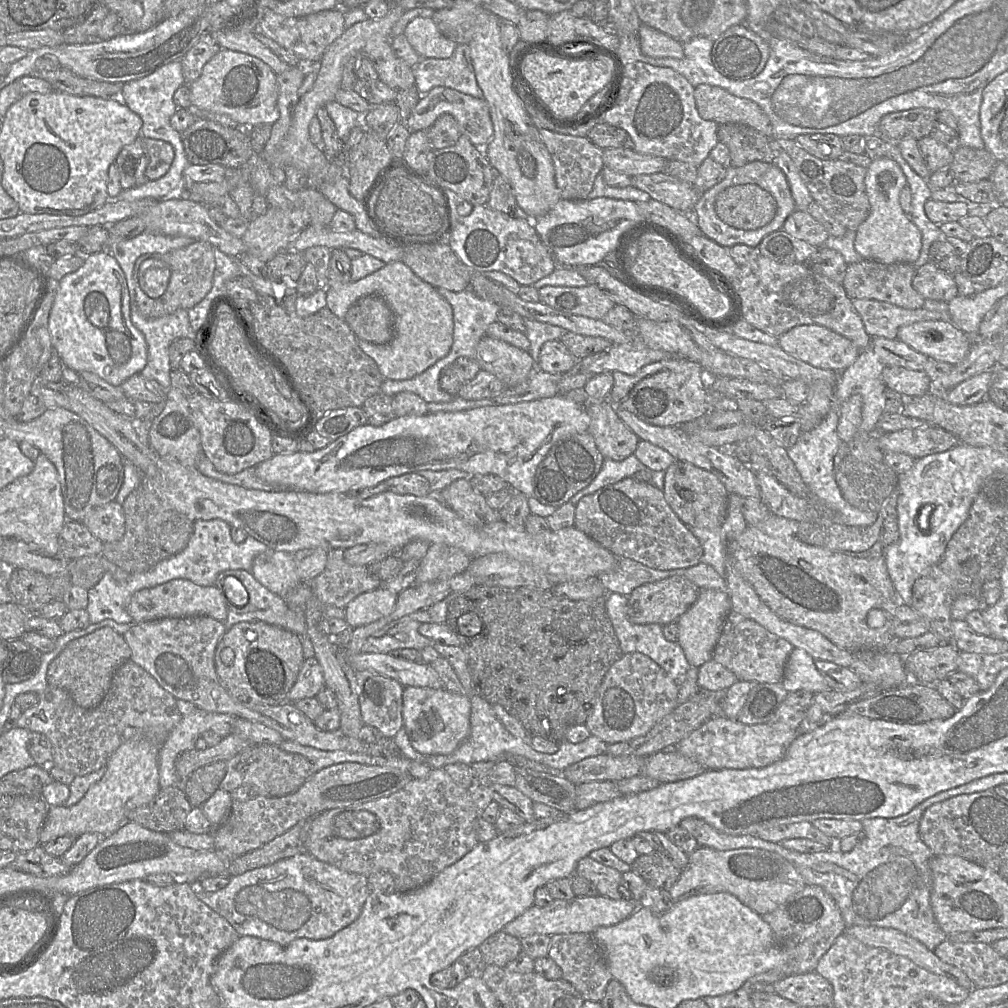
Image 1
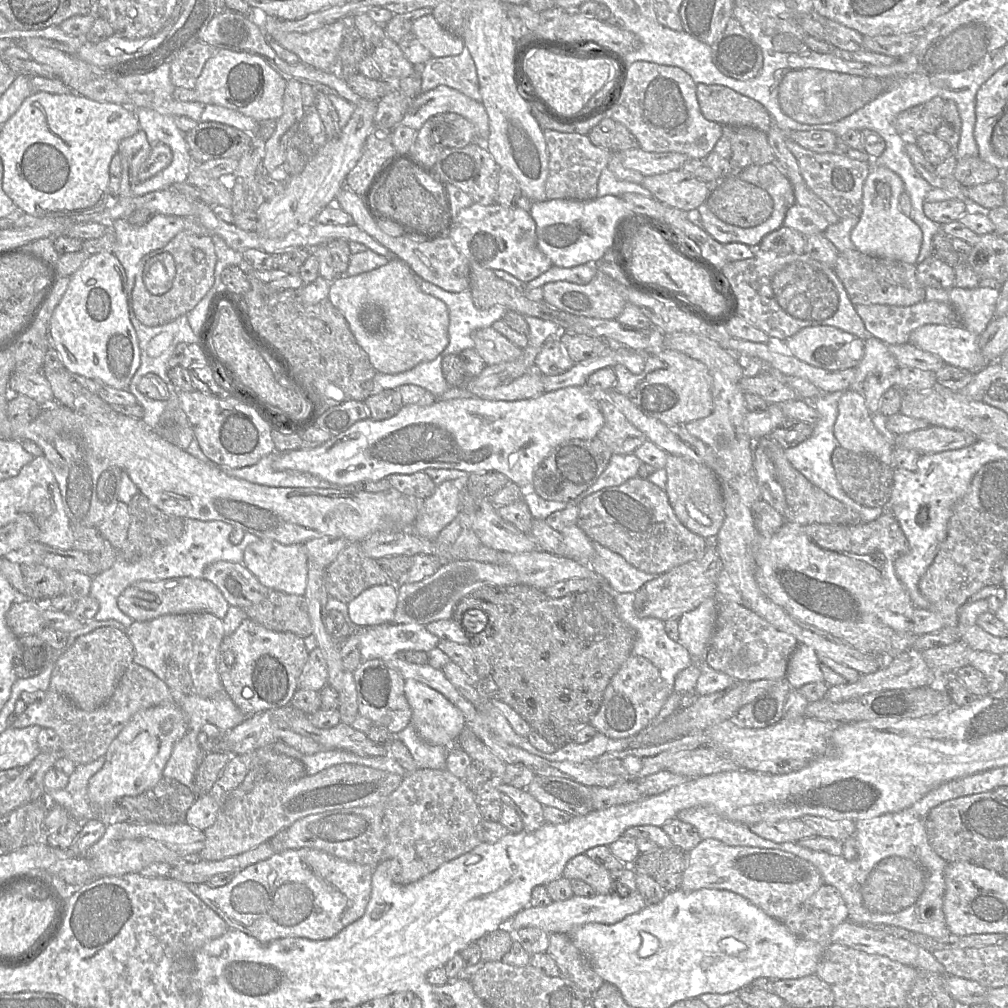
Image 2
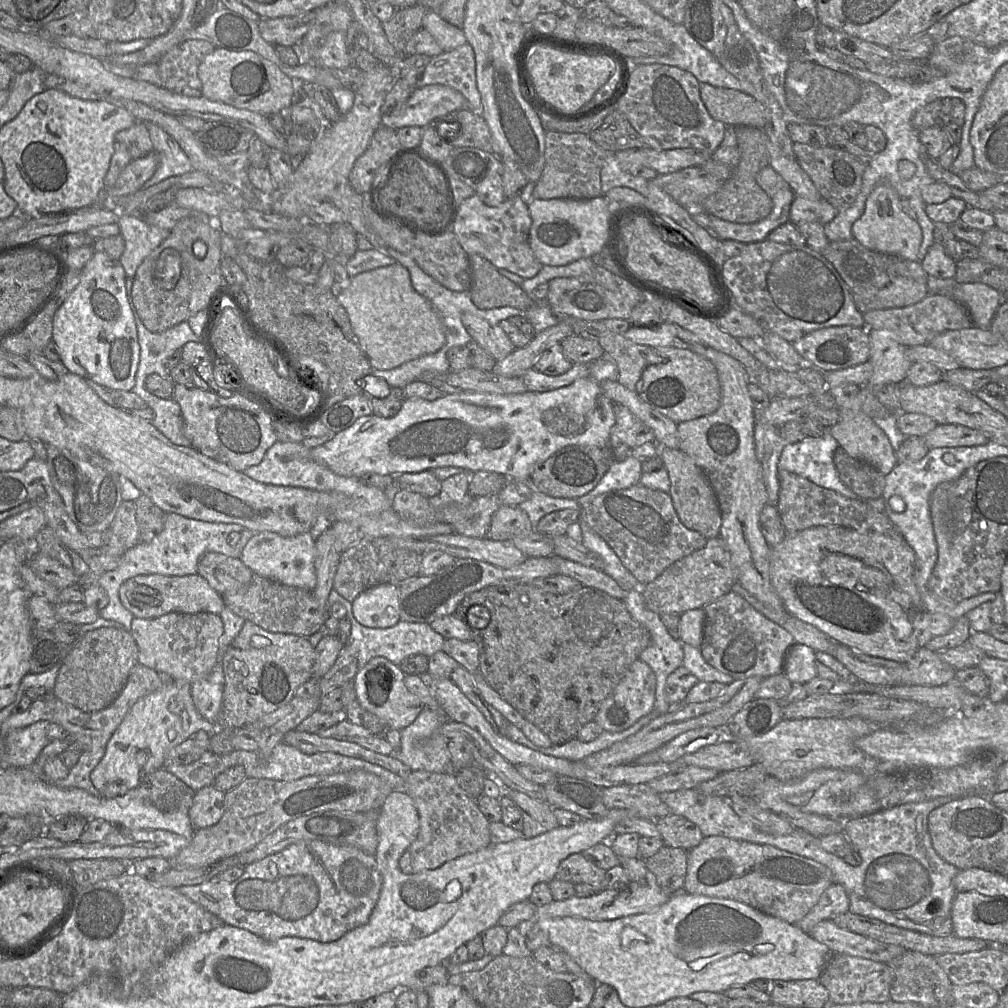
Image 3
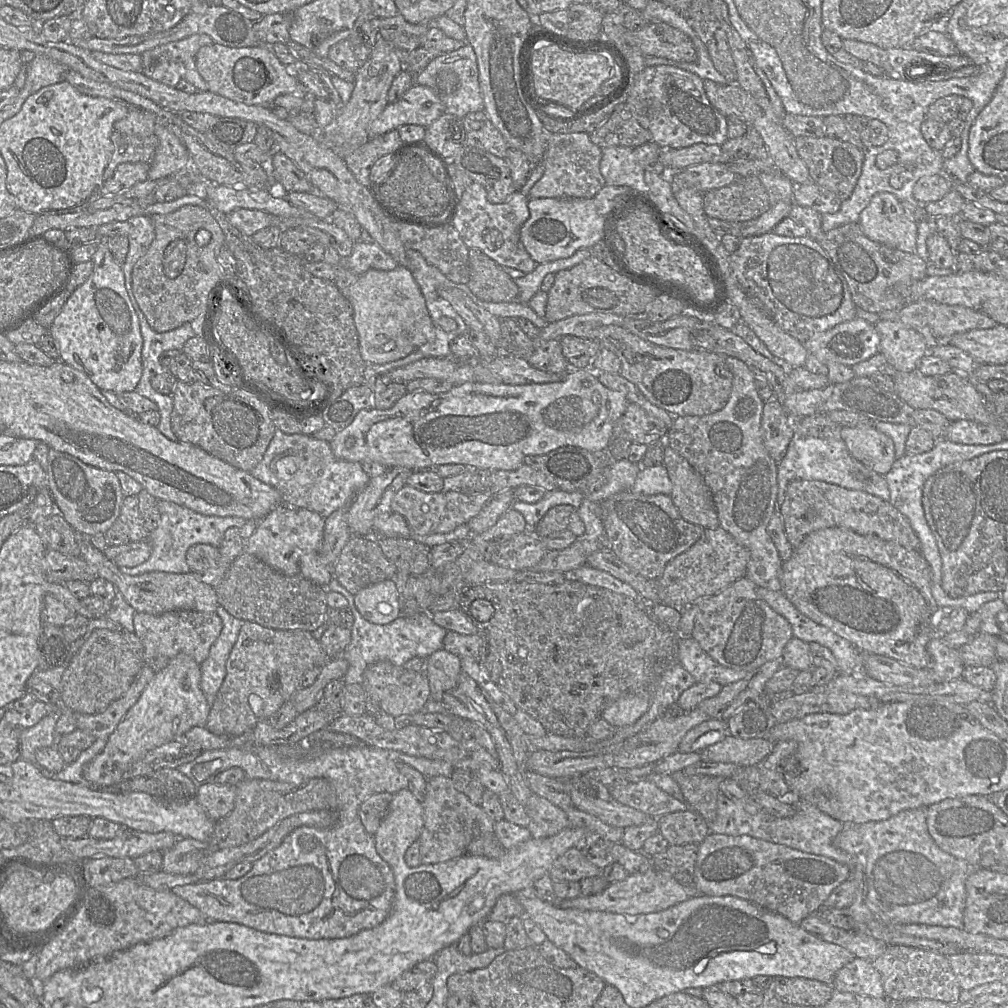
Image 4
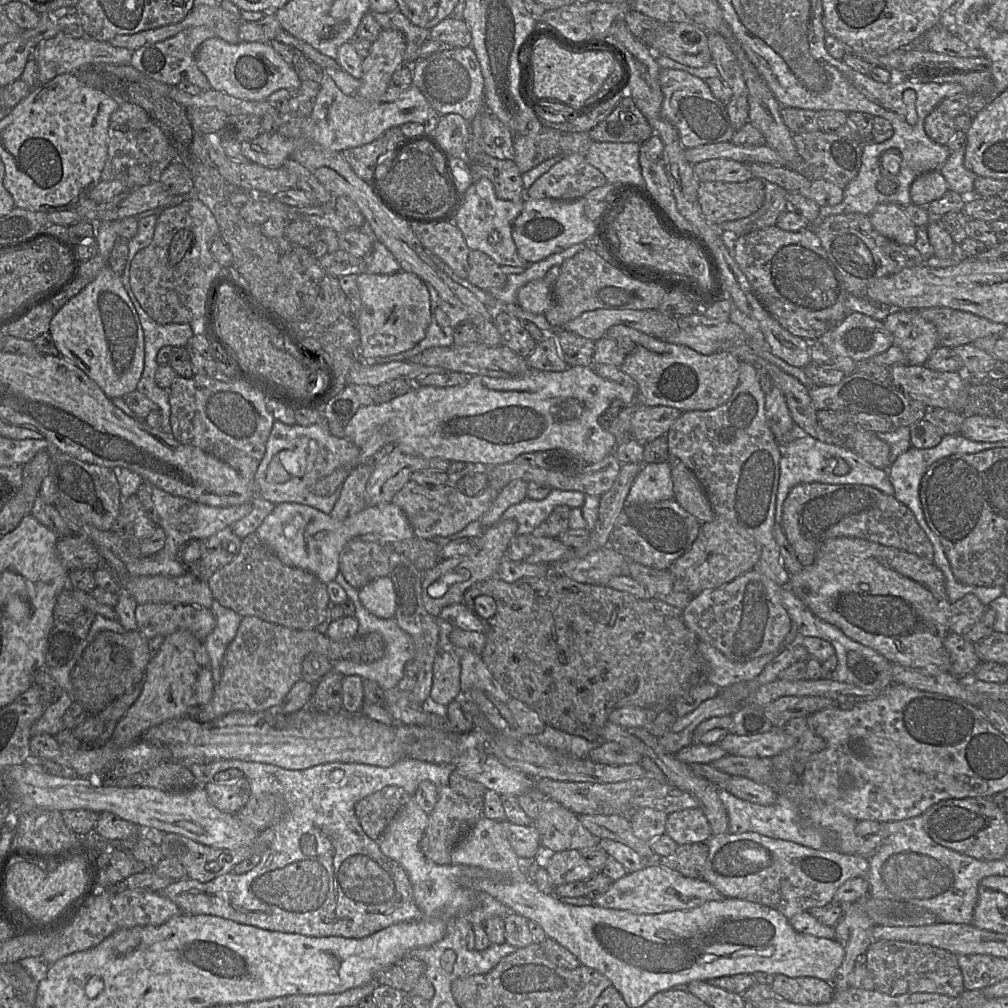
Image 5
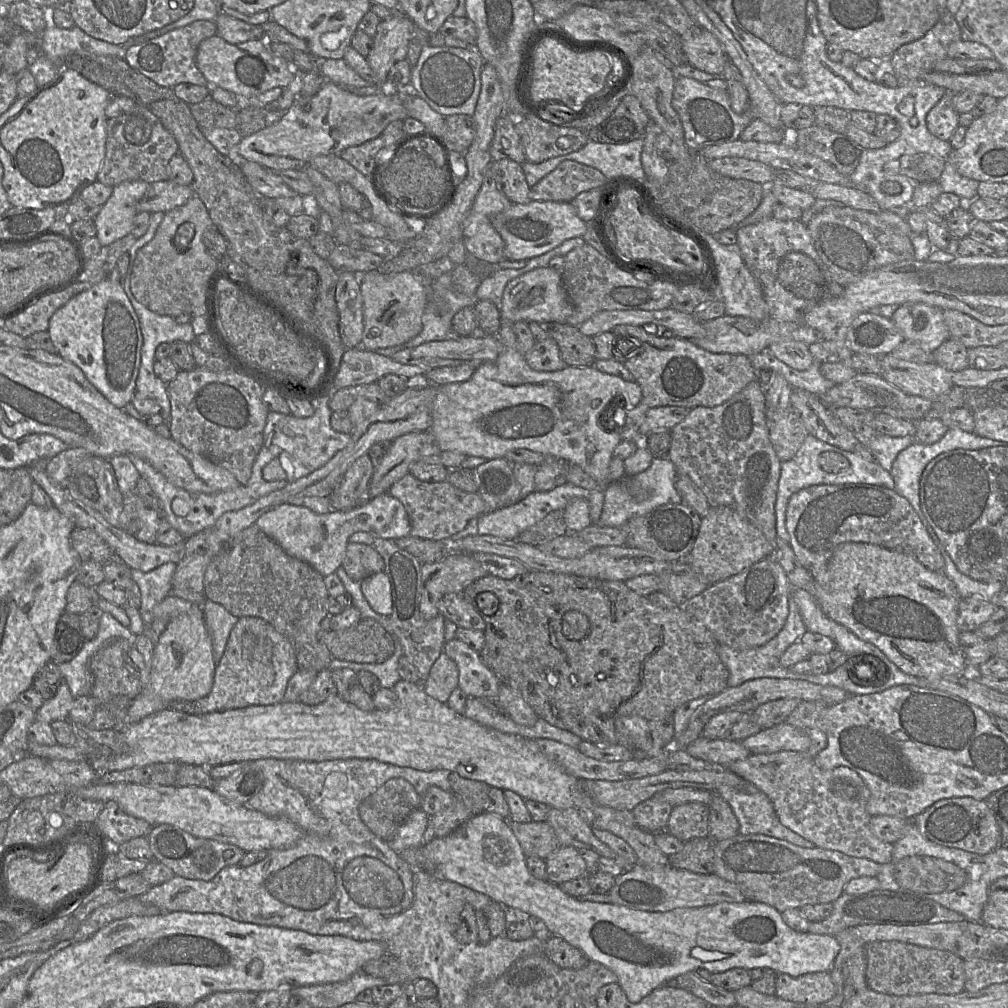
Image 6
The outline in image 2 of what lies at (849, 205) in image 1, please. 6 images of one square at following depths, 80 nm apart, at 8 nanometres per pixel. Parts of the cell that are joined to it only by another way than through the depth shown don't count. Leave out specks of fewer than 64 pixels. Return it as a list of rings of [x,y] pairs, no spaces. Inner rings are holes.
[[[787,136],[786,145],[795,156],[807,187],[820,197],[838,216],[860,216],[863,209],[863,187],[871,170],[872,161],[862,162],[836,152],[816,153],[808,150]]]

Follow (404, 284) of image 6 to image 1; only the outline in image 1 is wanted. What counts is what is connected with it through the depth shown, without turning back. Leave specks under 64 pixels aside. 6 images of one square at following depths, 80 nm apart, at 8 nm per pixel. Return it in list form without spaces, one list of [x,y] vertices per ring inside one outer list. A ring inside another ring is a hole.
[[[390,262],[381,269],[358,281],[350,281],[343,285],[326,287],[326,307],[338,318],[344,319],[348,309],[360,298],[376,294],[381,296],[394,316],[394,337],[384,345],[372,344],[364,340],[357,340],[360,349],[374,362],[381,375],[390,380],[407,380],[424,372],[439,359],[446,356],[453,343],[453,311],[451,305],[442,297],[431,284],[424,282],[403,262]]]

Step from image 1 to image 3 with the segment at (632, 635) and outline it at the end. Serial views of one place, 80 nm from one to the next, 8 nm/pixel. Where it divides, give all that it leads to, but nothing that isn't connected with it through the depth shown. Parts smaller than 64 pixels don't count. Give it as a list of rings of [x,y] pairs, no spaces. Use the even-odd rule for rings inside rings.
[[[641,589],[630,590],[625,599],[622,600],[634,620],[644,625],[651,635],[650,644],[642,651],[639,659],[644,661],[654,672],[656,677],[656,692],[654,702],[654,713],[659,716],[669,711],[669,705],[665,693],[666,680],[678,667],[682,666],[684,659],[683,644],[679,639],[673,638],[667,631],[660,619],[660,615],[649,610],[643,599]]]

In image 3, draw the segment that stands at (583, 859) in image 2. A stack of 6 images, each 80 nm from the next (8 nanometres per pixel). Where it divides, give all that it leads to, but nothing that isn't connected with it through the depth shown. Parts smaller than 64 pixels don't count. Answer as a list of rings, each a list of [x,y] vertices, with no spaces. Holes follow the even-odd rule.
[[[573,853],[561,861],[555,878],[573,884],[588,883],[596,888],[597,891],[601,891],[606,888],[605,876],[606,870],[588,861],[582,853]]]

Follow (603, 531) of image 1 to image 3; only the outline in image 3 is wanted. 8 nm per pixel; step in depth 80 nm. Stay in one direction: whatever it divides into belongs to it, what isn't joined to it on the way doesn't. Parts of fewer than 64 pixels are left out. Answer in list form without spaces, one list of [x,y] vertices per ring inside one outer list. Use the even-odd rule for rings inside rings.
[[[640,483],[597,496],[587,505],[580,507],[580,521],[585,522],[612,548],[641,586],[653,582],[673,563],[700,550],[707,542],[702,534],[681,523],[669,493],[647,488]]]

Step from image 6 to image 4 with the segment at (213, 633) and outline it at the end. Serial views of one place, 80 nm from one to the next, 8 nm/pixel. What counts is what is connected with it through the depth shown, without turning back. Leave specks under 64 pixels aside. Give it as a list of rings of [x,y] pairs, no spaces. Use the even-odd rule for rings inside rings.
[[[219,605],[215,613],[221,618],[222,629],[210,648],[209,655],[201,664],[201,689],[211,706],[226,676],[226,661],[237,641],[244,620],[231,615]]]

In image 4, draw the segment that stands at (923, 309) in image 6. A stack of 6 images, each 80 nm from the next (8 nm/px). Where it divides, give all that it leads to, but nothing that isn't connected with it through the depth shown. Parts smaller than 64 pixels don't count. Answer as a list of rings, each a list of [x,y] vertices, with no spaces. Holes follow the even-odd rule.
[[[880,320],[874,327],[880,338],[880,351],[892,372],[917,370],[919,361],[928,353],[923,336],[903,323]]]

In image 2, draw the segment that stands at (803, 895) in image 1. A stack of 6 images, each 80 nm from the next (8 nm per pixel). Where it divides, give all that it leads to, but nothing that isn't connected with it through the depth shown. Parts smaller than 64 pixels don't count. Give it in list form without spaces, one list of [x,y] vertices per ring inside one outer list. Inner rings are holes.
[[[823,884],[812,896],[792,910],[782,921],[795,936],[817,942],[825,949],[832,944],[831,934],[836,926],[848,920],[848,909],[839,891]]]

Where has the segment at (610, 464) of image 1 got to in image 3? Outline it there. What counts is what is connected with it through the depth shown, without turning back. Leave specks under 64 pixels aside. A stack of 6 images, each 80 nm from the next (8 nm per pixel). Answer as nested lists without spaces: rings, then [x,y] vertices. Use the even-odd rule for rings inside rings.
[[[632,455],[622,461],[613,461],[599,483],[590,492],[578,498],[577,501],[581,507],[585,506],[601,494],[636,485],[639,483],[641,475],[641,461]]]

